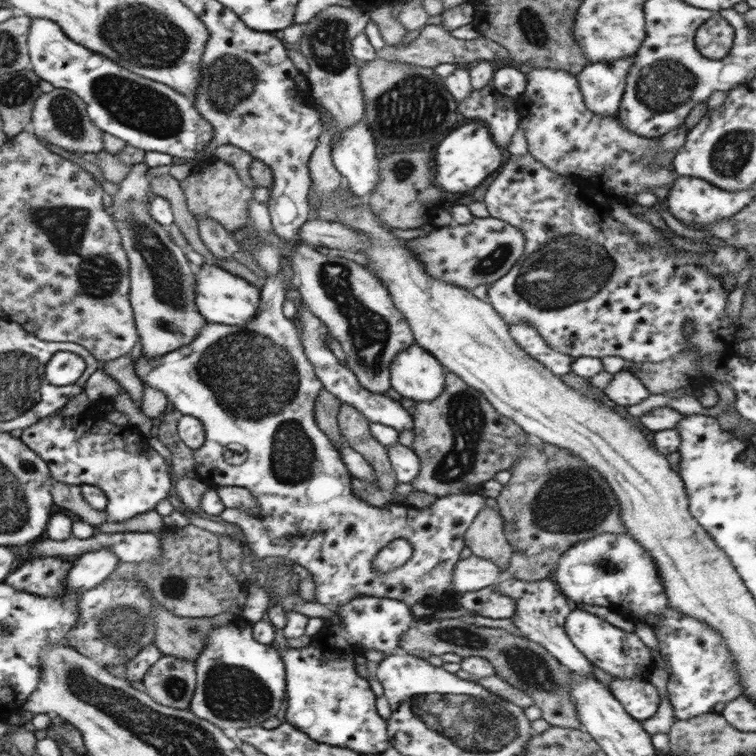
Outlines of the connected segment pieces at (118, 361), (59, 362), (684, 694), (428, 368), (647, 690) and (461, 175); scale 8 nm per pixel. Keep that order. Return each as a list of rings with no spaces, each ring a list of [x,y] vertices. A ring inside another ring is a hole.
[[[129,355],[118,357],[101,363],[101,369],[116,379],[117,382],[128,392],[131,399],[139,408],[144,396],[144,383],[136,376],[134,362]]]
[[[58,351],[48,360],[45,377],[54,386],[74,384],[85,369],[85,360],[73,352]]]
[[[667,608],[662,613],[660,626],[656,628],[654,633],[659,643],[658,651],[670,666],[670,670],[672,670],[667,683],[667,694],[670,696],[673,716],[678,720],[690,720],[696,718],[696,716],[712,713],[714,712],[713,707],[718,702],[726,704],[744,694],[744,686],[740,684],[740,674],[736,672],[732,656],[730,656],[722,636],[714,628],[706,626],[700,620],[692,618],[692,616],[684,616],[684,614],[680,614],[676,610]]]
[[[416,344],[402,350],[390,364],[390,384],[404,398],[432,402],[444,392],[445,368],[440,361]]]
[[[634,676],[630,680],[613,678],[609,690],[624,710],[640,722],[654,716],[661,702],[655,685],[640,676]]]
[[[471,120],[468,122],[472,122],[472,124],[464,124],[460,128],[456,128],[454,132],[450,132],[436,148],[436,158],[433,162],[434,186],[438,190],[443,190],[444,193],[458,194],[476,188],[492,172],[498,171],[506,160],[487,126]]]

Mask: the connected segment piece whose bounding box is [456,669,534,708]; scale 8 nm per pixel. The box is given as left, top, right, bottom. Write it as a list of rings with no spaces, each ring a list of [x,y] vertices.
[[[460,669],[456,674],[461,679],[472,680],[472,682],[476,682],[476,684],[484,686],[488,692],[492,692],[492,694],[496,694],[496,696],[502,696],[504,700],[508,700],[508,702],[516,704],[516,706],[525,708],[534,704],[532,698],[530,698],[526,692],[522,692],[522,689],[518,690],[516,686],[512,686],[510,682],[506,682],[506,680],[496,674],[480,678],[464,671],[464,669]]]

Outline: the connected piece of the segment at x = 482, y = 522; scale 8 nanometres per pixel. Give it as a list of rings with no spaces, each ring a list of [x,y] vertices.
[[[489,506],[482,508],[472,525],[466,530],[463,538],[465,546],[472,550],[474,556],[492,560],[504,573],[510,569],[511,556],[513,555],[512,545],[507,542],[503,532],[503,516],[498,509]]]

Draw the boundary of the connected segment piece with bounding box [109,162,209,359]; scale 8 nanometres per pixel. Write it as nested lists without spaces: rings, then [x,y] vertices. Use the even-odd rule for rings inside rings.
[[[144,162],[133,165],[132,170],[118,182],[118,191],[112,196],[112,206],[109,211],[118,231],[120,231],[122,247],[126,251],[130,264],[129,297],[132,311],[134,311],[136,331],[141,338],[139,341],[142,343],[142,354],[144,357],[154,359],[167,352],[172,352],[184,344],[190,344],[209,322],[204,320],[204,316],[196,307],[195,267],[185,256],[185,250],[172,242],[167,228],[150,216],[150,201],[152,201],[154,193],[152,193],[149,183],[148,169],[149,166]]]

